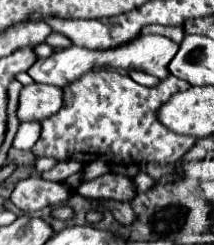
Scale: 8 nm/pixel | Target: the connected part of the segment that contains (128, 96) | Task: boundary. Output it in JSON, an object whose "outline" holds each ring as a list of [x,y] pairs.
{"outline":[[[89,71],[75,83],[65,87],[65,101],[57,115],[43,119],[41,139],[35,143],[33,153],[43,157],[55,157],[59,161],[77,159],[89,163],[103,159],[107,163],[173,163],[181,159],[197,139],[177,135],[163,127],[155,111],[177,91],[185,91],[191,85],[183,79],[169,75],[157,87],[141,87],[129,75],[115,71]]]}

